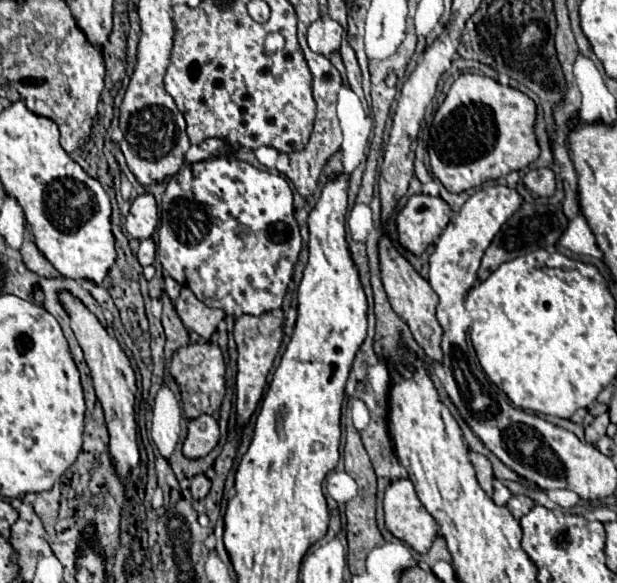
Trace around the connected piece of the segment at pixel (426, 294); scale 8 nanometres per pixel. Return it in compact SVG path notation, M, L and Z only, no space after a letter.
M384 238L380 242L380 270L382 270L382 282L388 294L388 300L394 308L394 312L408 324L414 340L422 346L426 356L430 356L434 362L442 362L442 326L436 318L436 306L438 306L438 294L432 290L428 280L424 280L408 260L404 260L394 244Z

